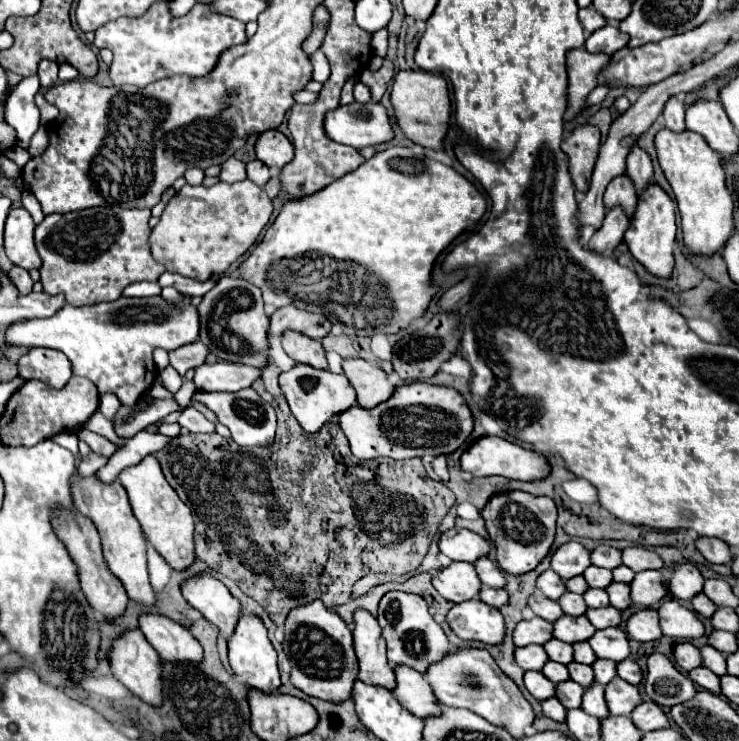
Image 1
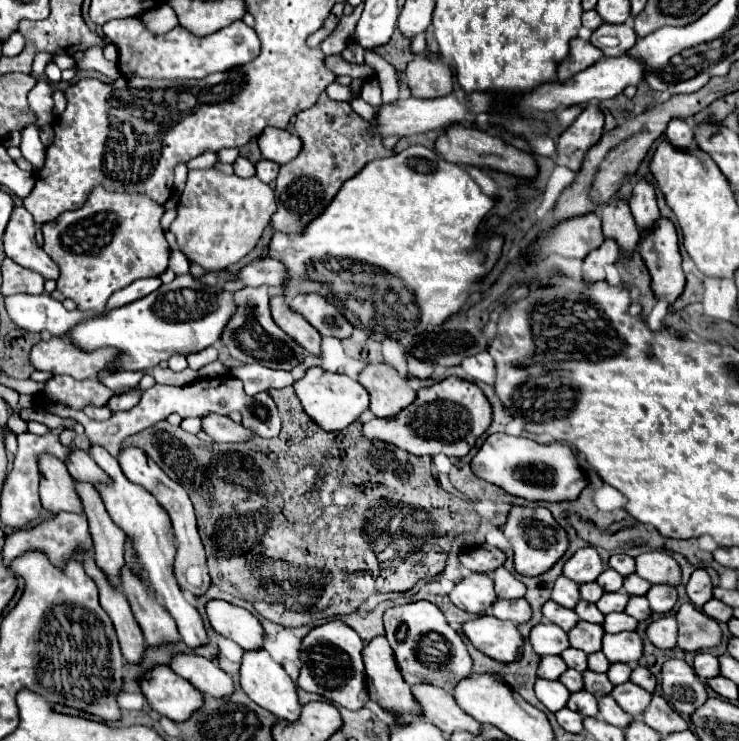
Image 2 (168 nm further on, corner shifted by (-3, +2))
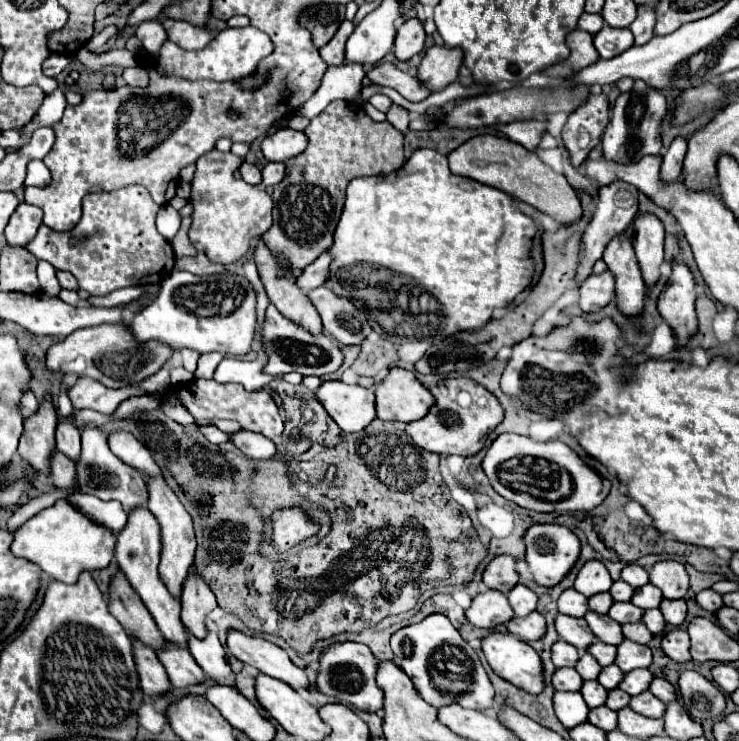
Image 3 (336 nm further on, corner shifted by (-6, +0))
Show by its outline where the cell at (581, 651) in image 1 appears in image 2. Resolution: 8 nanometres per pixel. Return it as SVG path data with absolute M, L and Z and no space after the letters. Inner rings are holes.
M601 652L589 654L589 670L593 670L593 672L607 672L607 666L609 666L609 662L607 662L607 658L603 658Z

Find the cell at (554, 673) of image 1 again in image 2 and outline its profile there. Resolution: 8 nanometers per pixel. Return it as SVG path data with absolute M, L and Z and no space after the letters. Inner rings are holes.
M567 668L567 670L559 676L559 682L561 682L561 684L565 684L565 686L569 688L569 692L575 692L575 690L581 690L581 688L583 688L581 672L571 670L571 668Z

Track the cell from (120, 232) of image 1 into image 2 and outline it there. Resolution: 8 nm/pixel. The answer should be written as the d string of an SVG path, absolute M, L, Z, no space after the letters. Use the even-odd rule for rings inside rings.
M95 188L83 208L63 212L43 224L43 250L59 266L57 290L71 298L81 312L101 314L113 292L139 278L161 276L171 254L165 232L159 226L163 212L161 204L143 194Z

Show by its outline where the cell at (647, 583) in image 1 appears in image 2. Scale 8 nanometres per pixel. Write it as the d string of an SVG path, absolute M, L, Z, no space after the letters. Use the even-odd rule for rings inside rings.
M653 584L645 596L649 600L651 610L657 614L671 612L671 608L677 602L677 590L675 586L669 586L669 584Z

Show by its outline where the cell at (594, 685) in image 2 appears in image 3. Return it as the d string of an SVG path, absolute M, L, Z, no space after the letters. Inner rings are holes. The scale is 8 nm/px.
M616 688L614 692L608 692L608 700L606 700L606 706L610 710L622 710L630 704L630 696L626 696L626 692L622 692L620 688Z

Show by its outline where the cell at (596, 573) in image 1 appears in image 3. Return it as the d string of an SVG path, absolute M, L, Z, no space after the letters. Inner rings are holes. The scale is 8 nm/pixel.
M618 580L618 582L612 584L610 594L616 602L630 602L630 598L634 594L634 588L630 588L630 584L626 584L624 580Z

